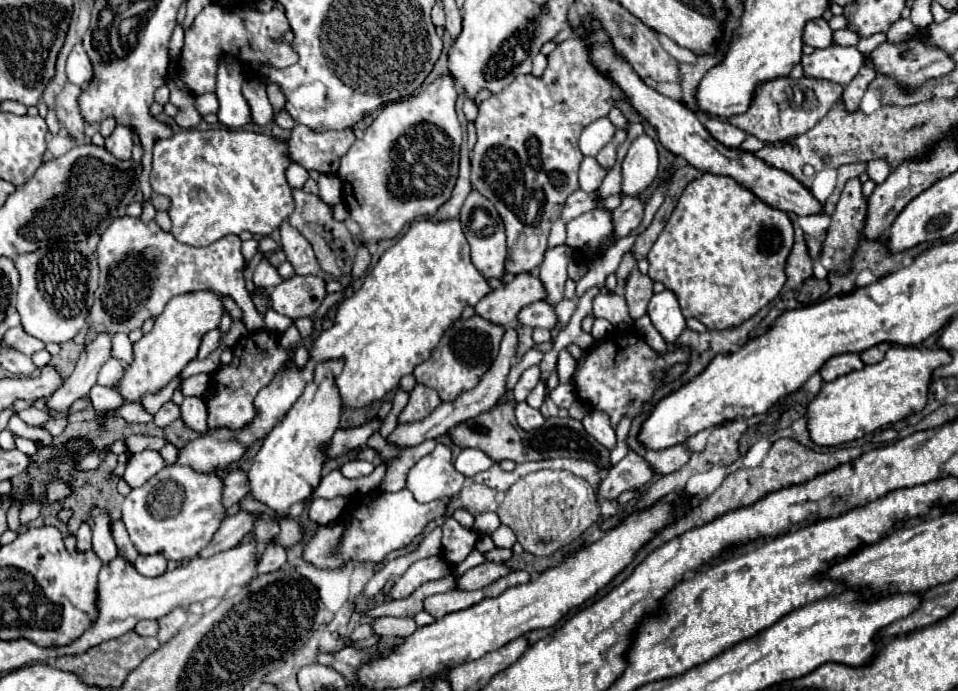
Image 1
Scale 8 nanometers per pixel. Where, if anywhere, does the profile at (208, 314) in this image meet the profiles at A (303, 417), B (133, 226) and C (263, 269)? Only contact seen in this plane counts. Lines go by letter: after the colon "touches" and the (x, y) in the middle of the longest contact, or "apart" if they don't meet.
A: apart
B: touches (185, 292)
C: apart

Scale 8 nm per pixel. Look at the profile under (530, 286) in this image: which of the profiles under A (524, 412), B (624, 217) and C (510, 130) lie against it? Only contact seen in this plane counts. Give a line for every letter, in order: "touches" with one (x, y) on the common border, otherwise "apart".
A: apart
B: apart
C: touches (525, 272)

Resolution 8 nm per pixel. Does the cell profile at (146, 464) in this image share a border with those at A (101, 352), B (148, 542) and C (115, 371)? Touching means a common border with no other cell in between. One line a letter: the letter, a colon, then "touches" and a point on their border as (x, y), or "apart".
A: apart
B: touches (149, 478)
C: apart

